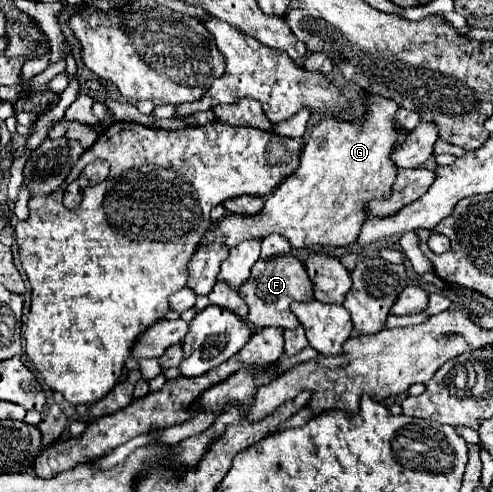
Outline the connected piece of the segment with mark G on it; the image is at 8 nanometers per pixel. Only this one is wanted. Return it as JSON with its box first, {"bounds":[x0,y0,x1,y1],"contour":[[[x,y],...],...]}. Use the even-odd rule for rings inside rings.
{"bounds":[200,95,398,251],"contour":[[[366,95],[366,107],[368,115],[362,123],[320,121],[302,149],[298,169],[268,195],[262,213],[258,217],[228,215],[220,219],[204,233],[200,245],[212,245],[224,237],[224,247],[232,249],[246,239],[264,239],[272,233],[286,237],[292,249],[318,251],[322,247],[348,247],[354,243],[368,217],[368,203],[390,197],[390,187],[398,171],[390,161],[398,139],[394,119],[398,105],[378,95]]]}

